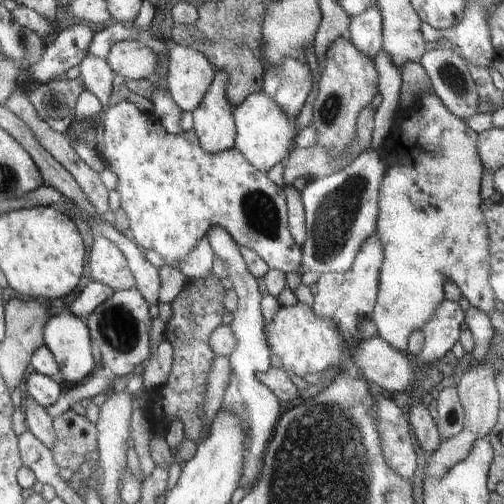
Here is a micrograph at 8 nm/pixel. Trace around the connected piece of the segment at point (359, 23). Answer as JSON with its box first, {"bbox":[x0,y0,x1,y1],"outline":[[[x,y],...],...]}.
{"bbox":[348,6,383,59],"outline":[[[377,6],[351,17],[348,38],[368,58],[373,59],[382,50],[383,18]]]}

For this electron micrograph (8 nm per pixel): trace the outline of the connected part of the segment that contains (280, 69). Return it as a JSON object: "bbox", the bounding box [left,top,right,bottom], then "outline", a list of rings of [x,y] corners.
{"bbox":[263,57,314,119],"outline":[[[286,57],[278,66],[268,65],[264,68],[263,79],[263,91],[273,98],[289,117],[296,119],[314,86],[314,78],[308,64],[300,62],[297,58]]]}

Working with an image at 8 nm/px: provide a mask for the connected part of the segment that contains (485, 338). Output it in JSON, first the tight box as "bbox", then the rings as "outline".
{"bbox":[464,307,498,363],"outline":[[[470,307],[465,312],[464,322],[475,338],[475,349],[471,352],[474,363],[484,363],[492,338],[498,333],[492,327],[491,318],[477,308]]]}

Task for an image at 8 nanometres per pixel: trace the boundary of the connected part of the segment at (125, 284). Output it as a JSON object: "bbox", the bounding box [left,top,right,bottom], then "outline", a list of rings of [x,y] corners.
{"bbox":[89,234,136,292],"outline":[[[96,234],[94,239],[89,262],[92,278],[111,286],[116,292],[133,289],[136,286],[136,276],[128,266],[126,254],[112,239],[102,234]]]}

